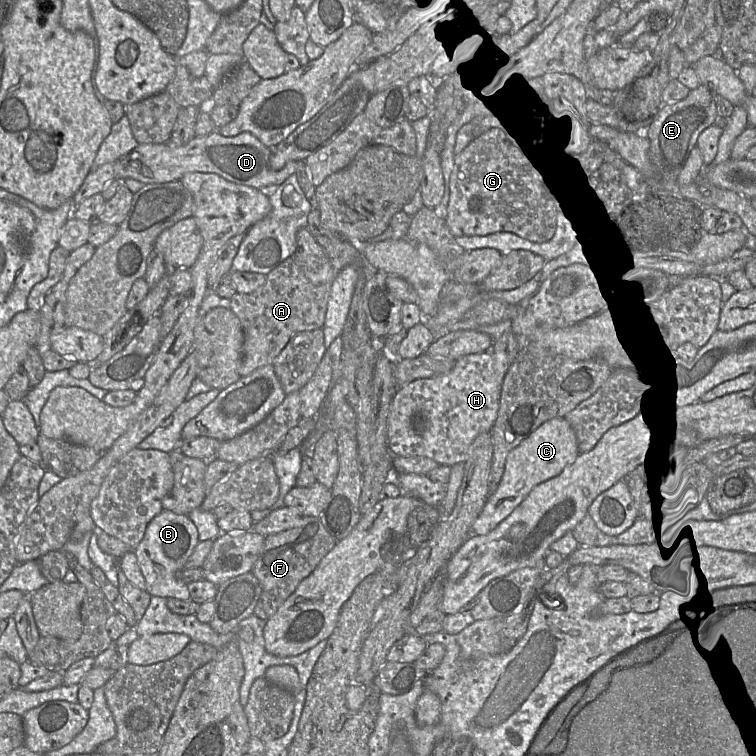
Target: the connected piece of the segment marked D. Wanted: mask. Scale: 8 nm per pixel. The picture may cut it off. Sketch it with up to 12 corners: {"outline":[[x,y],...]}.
{"outline":[[249,132],[139,144],[114,163],[146,185],[214,173],[269,197],[295,174],[269,168]]}

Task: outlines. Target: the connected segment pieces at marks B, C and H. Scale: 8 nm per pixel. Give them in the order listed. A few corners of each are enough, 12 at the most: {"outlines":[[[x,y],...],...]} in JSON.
{"outlines":[[[162,510],[135,548],[151,596],[190,600],[177,578],[199,543],[188,515]],[[564,417],[509,453],[472,524],[488,534],[579,454]],[[490,352],[398,388],[394,457],[465,463],[503,384]]]}

